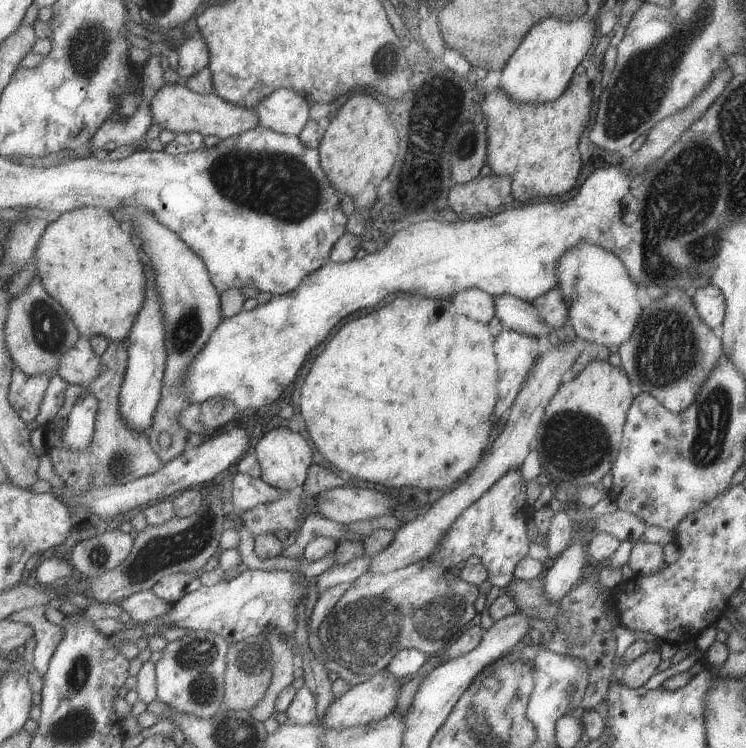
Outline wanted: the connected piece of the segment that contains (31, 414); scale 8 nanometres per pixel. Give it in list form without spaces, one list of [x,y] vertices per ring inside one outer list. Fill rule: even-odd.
[[[19,367],[13,372],[9,398],[26,423],[39,416],[51,378],[50,374],[31,376]]]

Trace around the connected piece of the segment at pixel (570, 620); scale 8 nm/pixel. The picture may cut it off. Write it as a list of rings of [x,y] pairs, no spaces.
[[[595,567],[582,576],[580,582],[560,600],[559,610],[553,618],[533,619],[529,622],[529,626],[541,634],[540,644],[543,648],[559,656],[585,662],[588,678],[587,690],[581,696],[581,702],[578,705],[584,711],[594,709],[601,703],[609,687],[609,680],[615,666],[613,661],[615,639],[605,614],[605,606],[610,602],[610,598],[605,598],[600,591],[603,586],[597,578],[598,571],[599,568]]]

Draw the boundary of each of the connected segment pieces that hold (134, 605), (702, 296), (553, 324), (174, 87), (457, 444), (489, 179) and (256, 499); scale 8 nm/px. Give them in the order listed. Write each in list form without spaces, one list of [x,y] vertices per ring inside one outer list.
[[[153,590],[137,592],[137,594],[133,594],[133,596],[118,603],[131,614],[136,622],[165,616],[174,606],[174,604],[169,604],[169,602],[159,598]]]
[[[707,285],[697,289],[692,302],[699,318],[713,330],[721,327],[724,317],[725,300],[722,292],[715,286]]]
[[[557,288],[547,290],[545,294],[533,298],[529,304],[535,308],[539,322],[543,322],[547,328],[553,330],[567,323],[567,308]]]
[[[187,80],[173,84],[165,83],[148,102],[153,112],[153,120],[161,128],[179,133],[200,132],[203,136],[216,136],[219,140],[241,136],[260,126],[258,112],[252,108],[237,106],[215,94],[202,95],[187,86]]]
[[[398,293],[392,302],[389,302],[382,308],[372,311],[370,314],[361,316],[353,320],[349,320],[344,324],[339,331],[331,338],[328,345],[324,348],[324,351],[314,360],[310,371],[308,372],[306,379],[301,390],[300,398],[300,412],[310,438],[316,445],[319,452],[322,456],[331,464],[335,465],[338,470],[342,471],[342,474],[347,474],[348,476],[359,478],[361,480],[367,480],[367,482],[375,482],[377,484],[382,484],[389,488],[421,488],[421,490],[429,490],[434,488],[435,490],[440,490],[443,488],[449,488],[452,484],[455,484],[458,480],[463,482],[469,473],[477,466],[481,455],[485,450],[491,446],[493,442],[494,435],[496,433],[495,422],[493,421],[493,408],[497,404],[497,361],[495,358],[495,353],[493,352],[493,341],[494,337],[489,334],[488,323],[482,323],[473,319],[470,319],[468,316],[461,315],[455,309],[455,305],[449,298],[425,298],[424,296],[412,295],[409,293]]]
[[[490,173],[488,176],[477,175],[465,184],[453,184],[453,192],[449,192],[449,204],[453,204],[453,212],[469,218],[475,214],[487,214],[503,210],[511,202],[511,178],[509,176],[495,176]]]
[[[237,472],[233,477],[233,505],[236,513],[245,512],[245,510],[251,510],[255,506],[259,506],[265,503],[277,502],[281,500],[288,491],[283,489],[275,488],[271,486],[263,477],[253,478],[251,474],[245,474],[245,472]]]

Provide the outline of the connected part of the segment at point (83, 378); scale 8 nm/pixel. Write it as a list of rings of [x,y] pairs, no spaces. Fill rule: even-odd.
[[[88,337],[81,340],[61,356],[61,364],[55,374],[61,375],[70,385],[87,386],[101,376],[101,356],[93,350]]]

